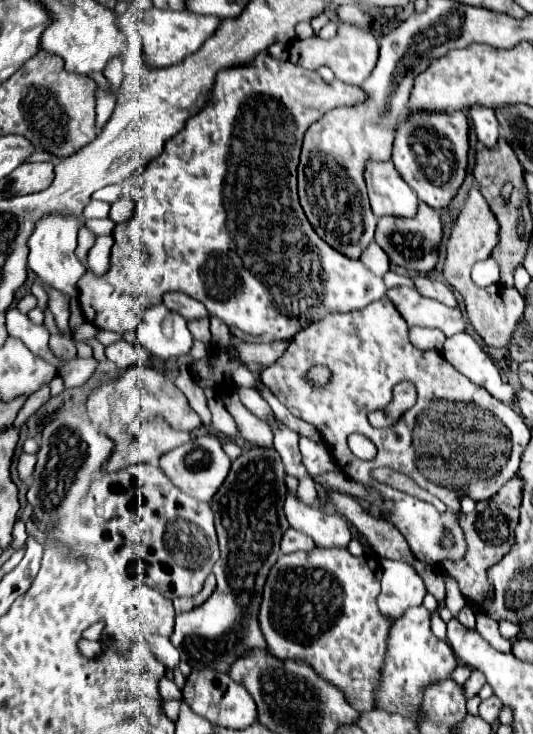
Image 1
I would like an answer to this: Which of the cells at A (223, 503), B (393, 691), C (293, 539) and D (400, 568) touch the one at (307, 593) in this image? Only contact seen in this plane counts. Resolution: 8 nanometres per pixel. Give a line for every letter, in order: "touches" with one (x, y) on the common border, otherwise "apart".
A: touches (261, 603)
B: touches (383, 662)
C: touches (298, 551)
D: touches (380, 591)

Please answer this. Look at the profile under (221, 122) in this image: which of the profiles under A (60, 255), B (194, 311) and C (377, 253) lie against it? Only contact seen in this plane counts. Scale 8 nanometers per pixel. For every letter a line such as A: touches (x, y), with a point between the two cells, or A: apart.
A: touches (77, 284)
B: touches (187, 295)
C: touches (369, 269)

